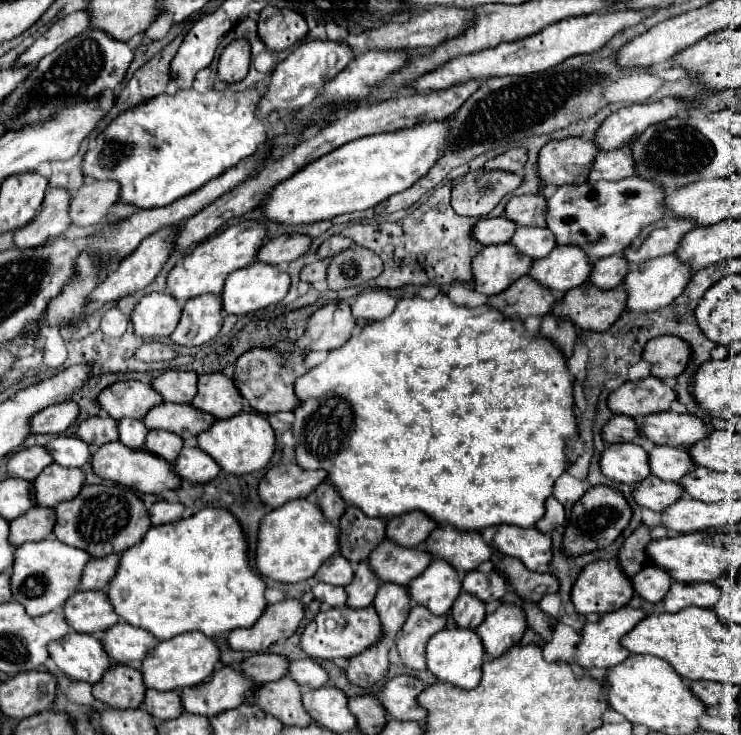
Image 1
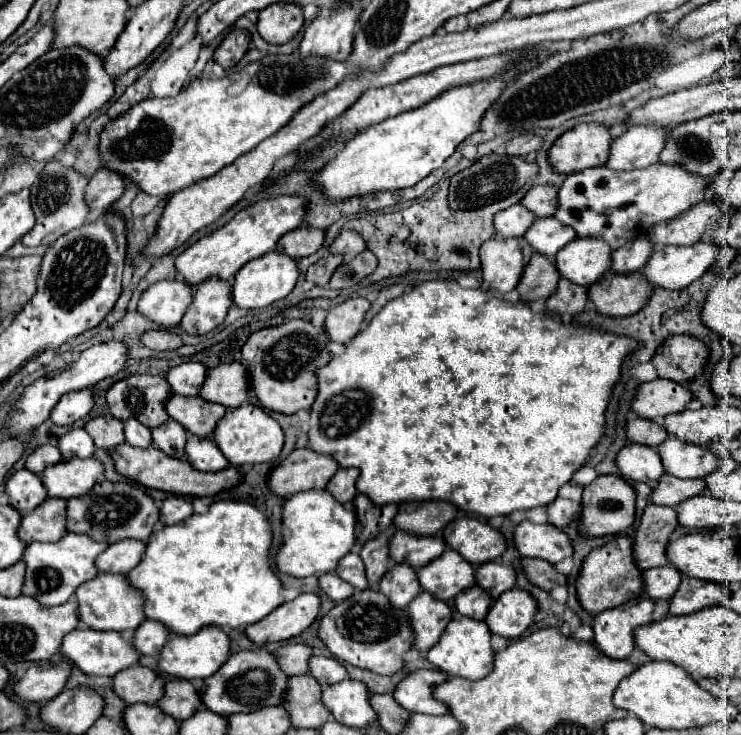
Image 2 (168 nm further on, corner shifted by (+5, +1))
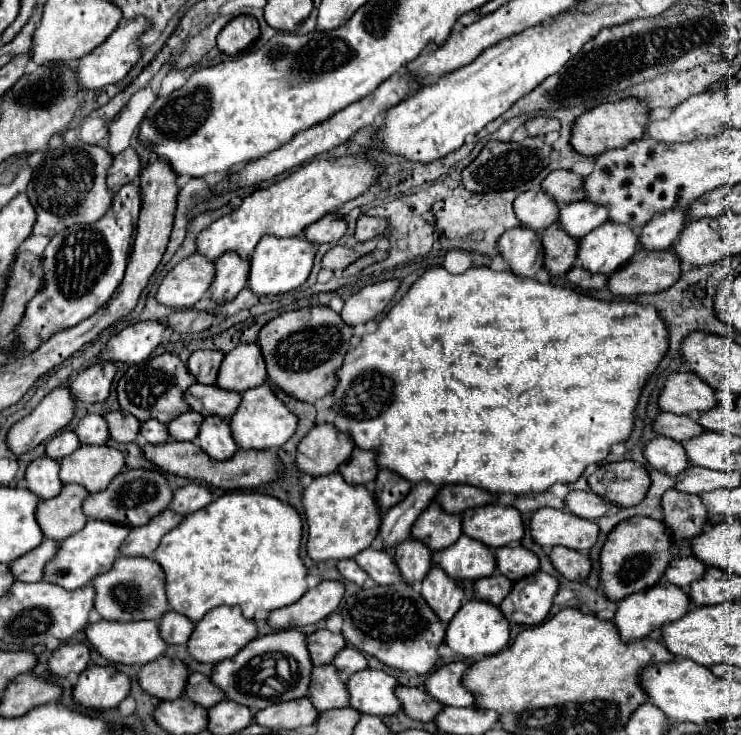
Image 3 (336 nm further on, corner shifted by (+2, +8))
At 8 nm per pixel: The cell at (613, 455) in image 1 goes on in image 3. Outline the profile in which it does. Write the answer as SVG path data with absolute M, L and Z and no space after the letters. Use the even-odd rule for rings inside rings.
M657 437L647 443L645 457L651 467L663 471L665 475L677 477L681 475L691 463L687 463L687 453L679 441L669 437Z

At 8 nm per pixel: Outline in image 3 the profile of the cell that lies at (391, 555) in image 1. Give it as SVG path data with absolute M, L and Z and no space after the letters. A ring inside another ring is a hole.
M431 503L415 521L411 535L423 539L433 551L447 549L461 535L461 515L445 513L439 503Z

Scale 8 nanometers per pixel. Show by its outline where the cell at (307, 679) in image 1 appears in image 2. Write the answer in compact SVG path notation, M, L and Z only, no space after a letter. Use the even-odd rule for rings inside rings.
M312 656L308 660L308 674L312 678L316 678L316 682L320 682L322 686L328 686L328 684L336 684L336 682L344 680L346 678L346 668L334 658Z

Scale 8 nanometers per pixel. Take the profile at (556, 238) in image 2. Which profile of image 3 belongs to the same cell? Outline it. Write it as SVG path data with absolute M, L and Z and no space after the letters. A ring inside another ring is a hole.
M575 201L561 207L559 225L573 237L583 237L609 219L607 207L591 201Z

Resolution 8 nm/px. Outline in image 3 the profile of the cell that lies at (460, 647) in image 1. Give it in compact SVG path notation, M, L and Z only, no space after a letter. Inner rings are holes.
M477 597L465 601L461 605L461 609L457 611L457 615L451 619L451 623L447 625L447 637L445 637L445 645L449 645L453 651L457 651L463 657L469 659L481 659L487 655L495 655L499 651L503 651L509 643L509 621L507 617L501 613L501 609L493 603L481 601Z

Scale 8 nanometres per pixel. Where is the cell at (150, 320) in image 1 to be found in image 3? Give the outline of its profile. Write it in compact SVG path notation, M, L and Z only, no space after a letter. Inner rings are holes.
M193 253L165 275L155 299L167 307L189 309L209 291L213 277L215 261Z

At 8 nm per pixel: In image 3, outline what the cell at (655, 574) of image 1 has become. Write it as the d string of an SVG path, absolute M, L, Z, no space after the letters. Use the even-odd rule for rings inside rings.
M683 557L683 559L675 559L667 571L665 577L669 579L669 583L675 583L679 587L689 587L693 581L701 579L705 573L705 563L701 563L697 557Z

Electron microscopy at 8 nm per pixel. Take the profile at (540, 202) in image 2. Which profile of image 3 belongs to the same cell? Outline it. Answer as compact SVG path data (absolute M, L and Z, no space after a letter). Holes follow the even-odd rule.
M553 171L547 175L547 179L541 185L557 203L571 203L585 199L583 191L583 175L577 175L573 171Z

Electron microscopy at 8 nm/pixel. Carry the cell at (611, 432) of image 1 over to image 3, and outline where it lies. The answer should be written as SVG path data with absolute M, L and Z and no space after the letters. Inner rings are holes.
M661 413L655 421L655 433L671 437L675 441L689 441L695 435L701 435L705 429L691 419L689 415L675 415L675 413Z

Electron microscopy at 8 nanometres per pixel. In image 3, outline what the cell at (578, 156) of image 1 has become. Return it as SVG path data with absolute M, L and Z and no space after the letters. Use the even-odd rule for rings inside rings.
M637 97L619 99L619 101L613 101L613 103L601 103L597 107L593 107L591 111L583 113L575 121L571 145L581 155L587 155L587 157L601 155L603 151L625 147L631 141L643 139L645 131L647 131L647 123L649 123L649 107L647 107L647 103L643 103Z

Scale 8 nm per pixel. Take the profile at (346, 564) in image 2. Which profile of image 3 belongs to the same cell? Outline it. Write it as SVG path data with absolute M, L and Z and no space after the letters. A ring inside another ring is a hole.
M369 547L355 555L355 561L369 573L369 577L377 581L377 585L393 585L401 577L395 559L387 551L377 551Z

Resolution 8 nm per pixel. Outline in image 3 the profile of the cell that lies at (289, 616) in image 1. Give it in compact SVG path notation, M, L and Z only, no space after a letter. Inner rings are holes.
M321 581L317 587L309 589L297 603L275 609L269 615L269 625L277 629L291 629L317 623L339 607L343 595L345 585L341 581Z

